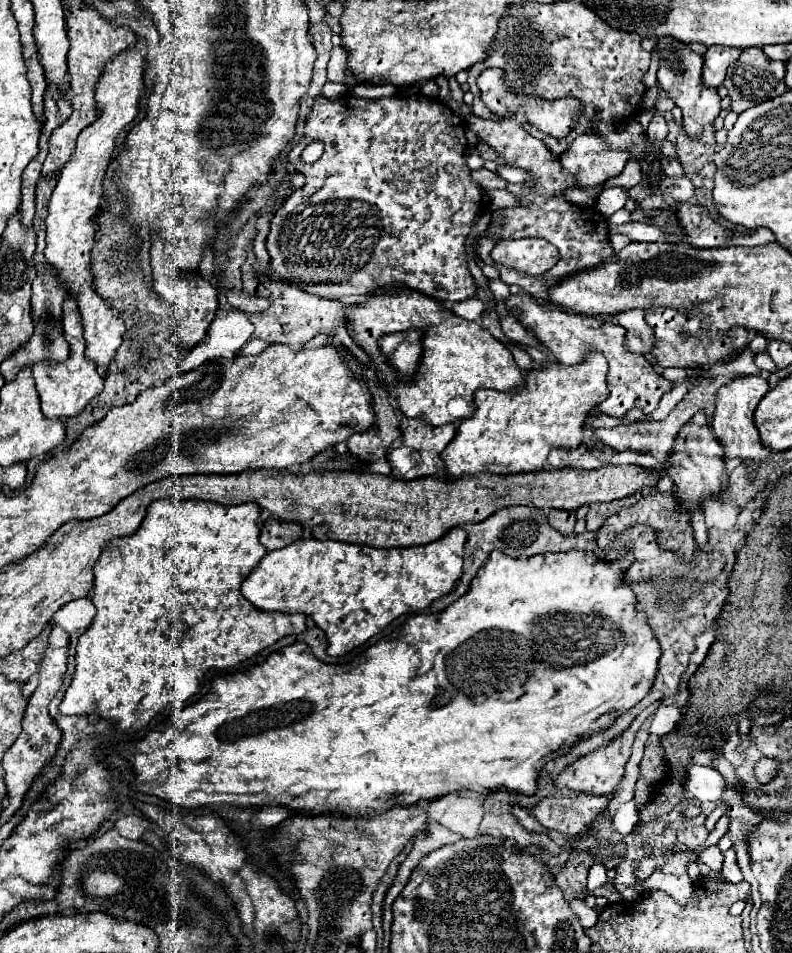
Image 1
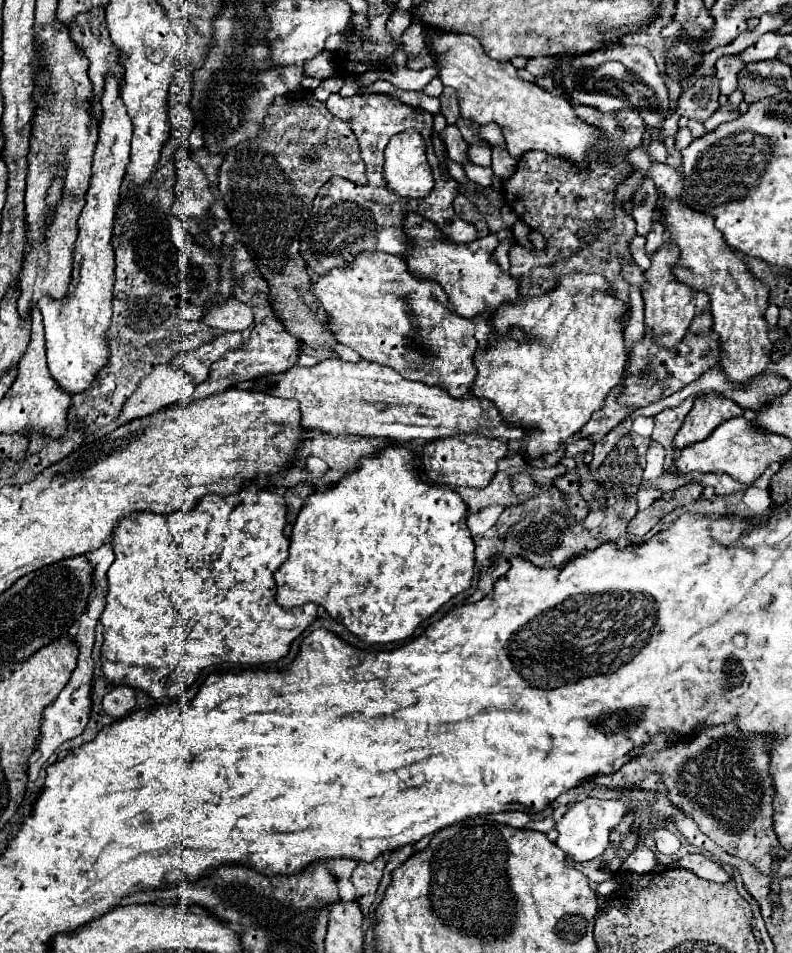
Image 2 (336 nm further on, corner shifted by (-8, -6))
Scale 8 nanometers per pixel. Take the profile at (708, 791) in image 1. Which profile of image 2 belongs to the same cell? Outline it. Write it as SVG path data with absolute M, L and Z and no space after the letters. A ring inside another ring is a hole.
M584 799L580 803L574 803L566 815L560 819L560 835L556 839L556 845L574 861L584 863L590 859L596 859L604 853L608 845L608 833L616 829L624 821L624 817L636 809L636 801L630 799Z

